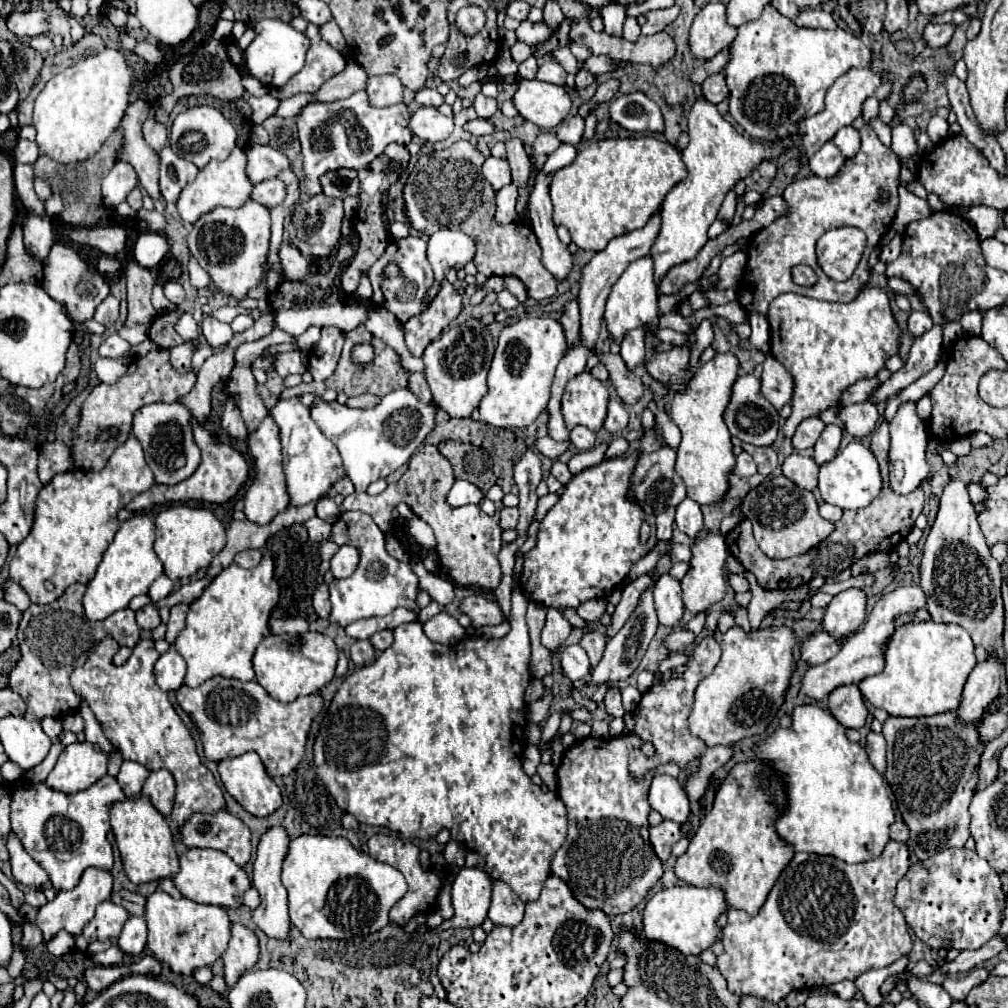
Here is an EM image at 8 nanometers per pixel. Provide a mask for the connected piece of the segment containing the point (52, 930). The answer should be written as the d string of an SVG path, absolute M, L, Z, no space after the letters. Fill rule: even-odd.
M86 869L80 883L72 889L72 891L60 891L54 901L46 903L44 907L40 907L38 911L38 917L36 917L36 925L40 925L42 929L42 935L44 935L44 941L48 943L58 931L66 931L70 935L80 935L84 925L94 917L94 911L96 907L106 901L112 893L112 875L110 871L102 871L102 869Z

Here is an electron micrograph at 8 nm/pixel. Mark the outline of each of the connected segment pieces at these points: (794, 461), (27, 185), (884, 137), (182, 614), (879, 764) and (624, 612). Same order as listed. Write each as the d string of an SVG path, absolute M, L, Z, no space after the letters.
M792 453L790 457L784 459L782 463L782 473L794 481L800 489L812 491L818 485L818 465L814 463L812 457Z
M24 163L14 165L14 187L18 191L18 197L22 199L24 207L28 209L28 213L44 215L44 201L38 199L32 181L34 181L32 165L24 165Z
M874 119L870 125L872 125L872 129L876 131L876 135L880 137L880 141L882 141L884 145L888 145L888 143L890 143L890 127L884 125L880 119Z
M180 603L180 605L174 605L170 609L170 619L168 619L168 631L166 631L166 641L172 645L178 637L178 633L186 627L186 615L188 615L188 605Z
M870 731L864 747L866 747L870 763L876 767L876 771L884 773L886 771L886 741L884 741L884 737L880 733Z
M642 575L642 577L638 577L636 581L630 581L630 583L624 587L622 599L620 599L620 603L616 605L616 611L612 613L612 623L610 623L608 629L606 629L606 637L608 637L608 639L612 639L612 637L622 629L622 625L626 623L626 619L630 617L630 613L632 613L634 607L638 605L640 593L642 593L648 585L652 585L652 583L654 583L654 577L652 577L652 575Z

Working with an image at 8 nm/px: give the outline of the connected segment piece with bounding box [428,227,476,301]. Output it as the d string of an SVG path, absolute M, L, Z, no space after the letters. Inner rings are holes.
M442 227L428 239L428 261L434 269L434 287L430 289L430 301L438 293L438 279L444 279L452 267L470 263L476 255L476 243L462 231Z

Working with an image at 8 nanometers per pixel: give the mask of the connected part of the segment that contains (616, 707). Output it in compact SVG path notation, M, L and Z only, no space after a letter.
M614 683L610 685L608 693L606 693L606 699L604 699L604 705L606 705L606 711L612 715L612 717L622 717L626 711L620 703L620 687Z

